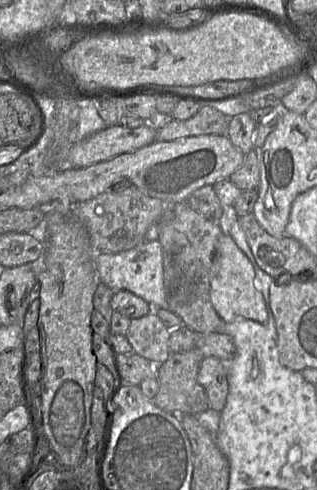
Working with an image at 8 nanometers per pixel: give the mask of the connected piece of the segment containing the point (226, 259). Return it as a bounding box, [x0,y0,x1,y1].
[210,234,268,323]

